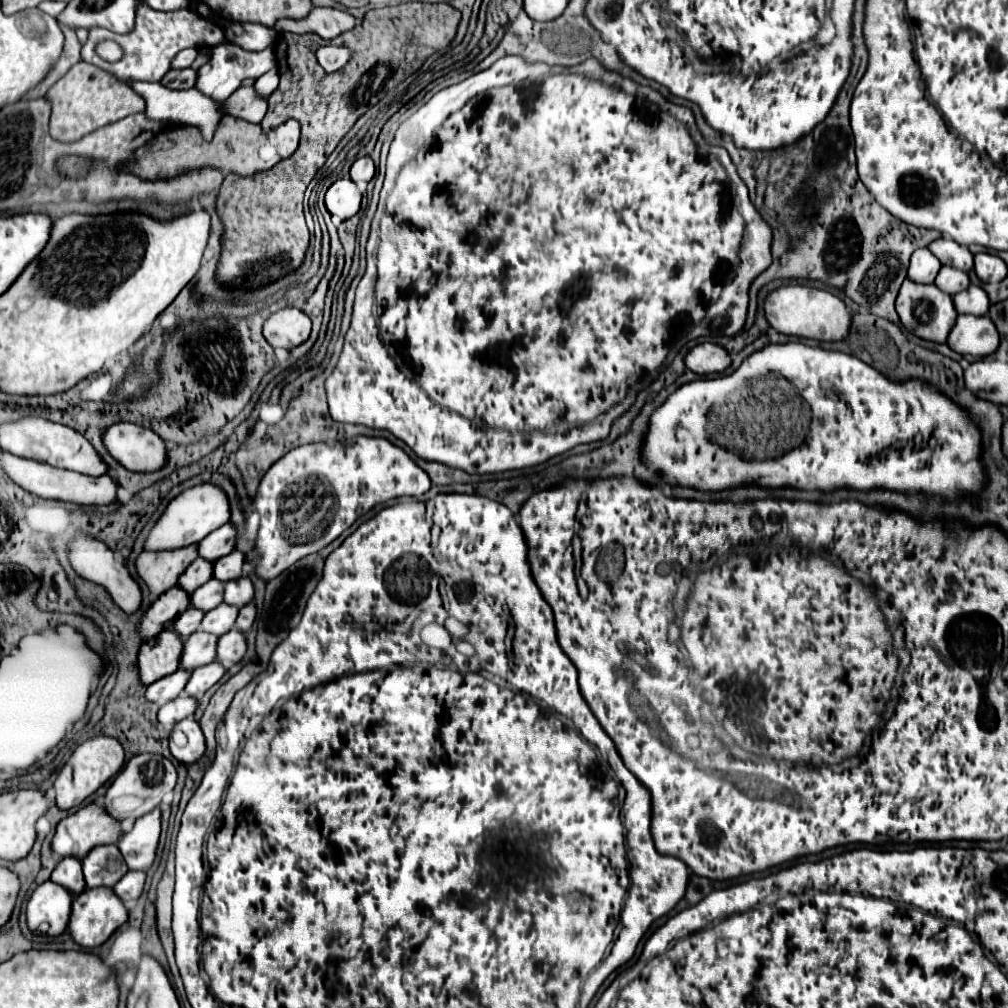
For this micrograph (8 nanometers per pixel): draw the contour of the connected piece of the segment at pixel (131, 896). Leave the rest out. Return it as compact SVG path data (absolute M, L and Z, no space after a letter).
M129 871L115 887L113 891L123 899L123 901L137 901L143 893L145 887L145 871Z

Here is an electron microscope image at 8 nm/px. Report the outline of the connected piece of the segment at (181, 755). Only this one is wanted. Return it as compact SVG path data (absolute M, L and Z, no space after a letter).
M183 719L173 727L169 749L175 759L189 765L203 757L205 753L205 737L201 733L201 727L195 719Z

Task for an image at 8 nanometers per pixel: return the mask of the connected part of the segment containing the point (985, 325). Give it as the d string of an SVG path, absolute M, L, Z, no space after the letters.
M959 315L955 327L949 333L947 345L959 355L987 357L997 351L999 333L987 315Z

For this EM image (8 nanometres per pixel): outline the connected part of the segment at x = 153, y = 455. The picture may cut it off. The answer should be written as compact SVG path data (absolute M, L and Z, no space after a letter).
M115 423L105 431L109 453L129 471L159 471L167 463L167 447L151 429Z

